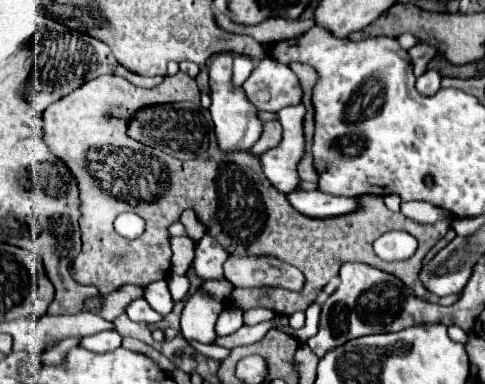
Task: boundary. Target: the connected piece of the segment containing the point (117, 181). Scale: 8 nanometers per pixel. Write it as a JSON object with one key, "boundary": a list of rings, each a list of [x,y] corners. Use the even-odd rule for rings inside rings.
{"boundary":[[[101,75],[97,79],[91,79],[91,81],[83,83],[79,89],[71,91],[69,95],[61,97],[53,105],[49,105],[43,113],[43,141],[45,141],[45,145],[51,149],[51,153],[55,153],[55,157],[59,157],[67,165],[67,169],[69,169],[69,165],[73,165],[71,175],[79,181],[79,193],[81,193],[79,195],[79,199],[81,199],[79,225],[81,225],[81,235],[83,235],[83,249],[81,249],[81,255],[77,255],[77,259],[73,263],[73,279],[79,281],[79,283],[85,283],[85,285],[95,285],[99,289],[97,297],[89,297],[89,301],[87,301],[89,309],[101,309],[103,297],[107,293],[117,291],[119,287],[123,287],[127,283],[147,287],[149,283],[165,279],[169,275],[171,249],[167,245],[167,227],[171,223],[179,221],[179,217],[185,209],[195,211],[199,221],[207,227],[209,235],[229,255],[237,255],[237,257],[271,255],[271,257],[277,257],[285,263],[291,263],[291,265],[295,265],[303,271],[305,287],[301,291],[239,289],[239,291],[231,293],[231,303],[239,309],[265,307],[265,309],[271,309],[271,311],[281,313],[281,315],[293,315],[295,311],[305,311],[311,303],[315,303],[319,293],[323,291],[323,287],[329,283],[331,277],[335,277],[339,273],[339,269],[345,261],[359,261],[359,263],[383,269],[383,271],[399,277],[399,281],[403,281],[409,287],[417,279],[419,269],[421,269],[421,261],[427,255],[427,251],[451,227],[451,223],[447,223],[447,221],[439,221],[439,223],[433,223],[433,225],[421,225],[421,223],[415,223],[415,221],[407,219],[401,213],[389,213],[383,199],[375,197],[375,195],[361,196],[359,210],[349,213],[347,217],[311,219],[311,217],[305,217],[305,215],[297,213],[287,203],[287,197],[283,193],[279,193],[267,181],[267,177],[263,175],[259,159],[255,155],[249,157],[247,151],[235,151],[233,155],[219,155],[217,161],[211,159],[209,155],[201,155],[195,161],[179,161],[179,159],[173,159],[173,157],[165,155],[159,149],[151,149],[151,147],[147,147],[147,145],[143,145],[143,143],[139,143],[139,141],[135,141],[127,135],[129,117],[133,117],[139,109],[159,105],[159,103],[179,103],[182,101],[190,101],[200,106],[200,92],[195,87],[195,79],[185,77],[185,75],[167,77],[167,81],[163,81],[161,85],[153,87],[153,89],[135,87],[133,83],[129,83],[127,79],[117,77],[117,75]],[[225,161],[231,161],[231,179],[227,177],[227,167],[229,165]],[[123,211],[133,211],[133,213],[137,213],[145,219],[145,233],[141,237],[125,239],[125,237],[115,233],[113,221]],[[393,229],[409,231],[419,241],[419,247],[417,247],[415,255],[411,259],[407,259],[407,263],[387,263],[387,261],[381,261],[373,253],[373,241],[377,237],[381,237],[383,233],[393,231]],[[111,253],[123,253],[123,257],[127,257],[127,261],[123,261],[123,265],[111,265]]]}

